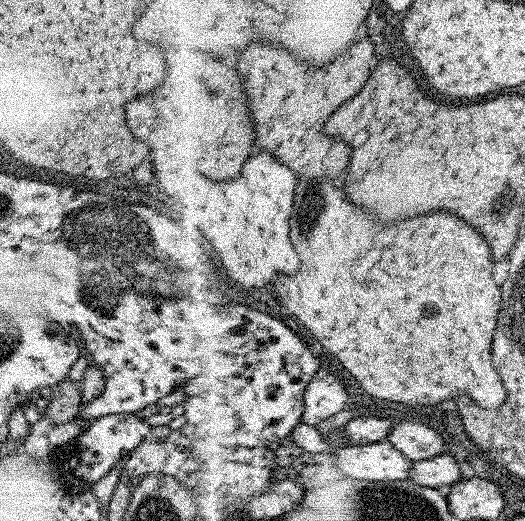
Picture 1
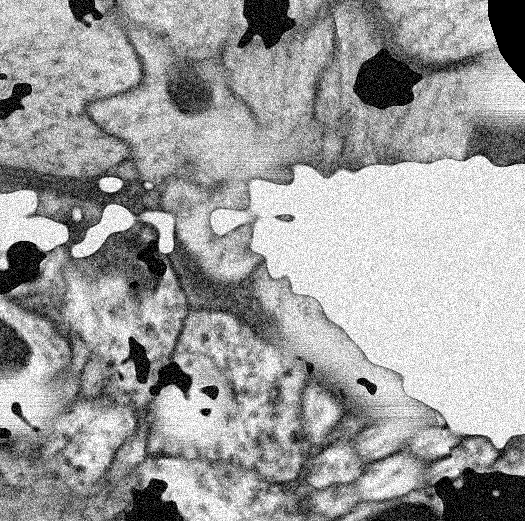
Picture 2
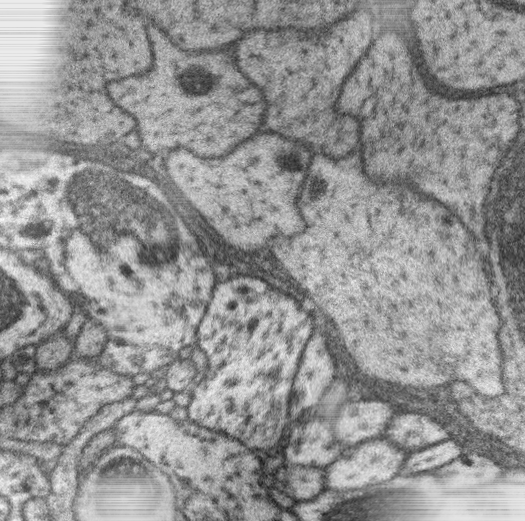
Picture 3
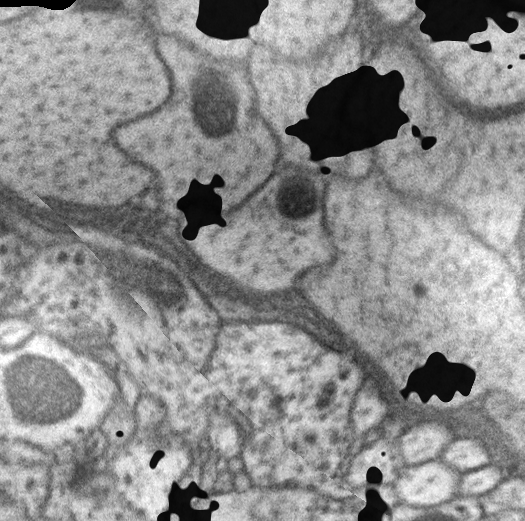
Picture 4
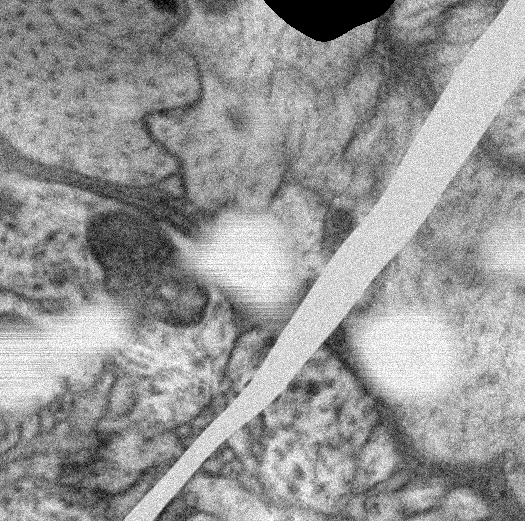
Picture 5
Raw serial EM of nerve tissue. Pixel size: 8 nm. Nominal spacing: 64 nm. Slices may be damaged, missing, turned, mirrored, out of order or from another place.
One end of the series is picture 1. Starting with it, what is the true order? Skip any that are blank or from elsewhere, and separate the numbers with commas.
1, 5, 3, 2, 4

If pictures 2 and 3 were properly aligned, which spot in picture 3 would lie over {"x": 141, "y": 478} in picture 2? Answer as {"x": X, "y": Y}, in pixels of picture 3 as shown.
{"x": 123, "y": 430}

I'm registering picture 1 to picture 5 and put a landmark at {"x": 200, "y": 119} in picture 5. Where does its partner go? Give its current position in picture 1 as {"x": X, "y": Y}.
{"x": 169, "y": 98}

